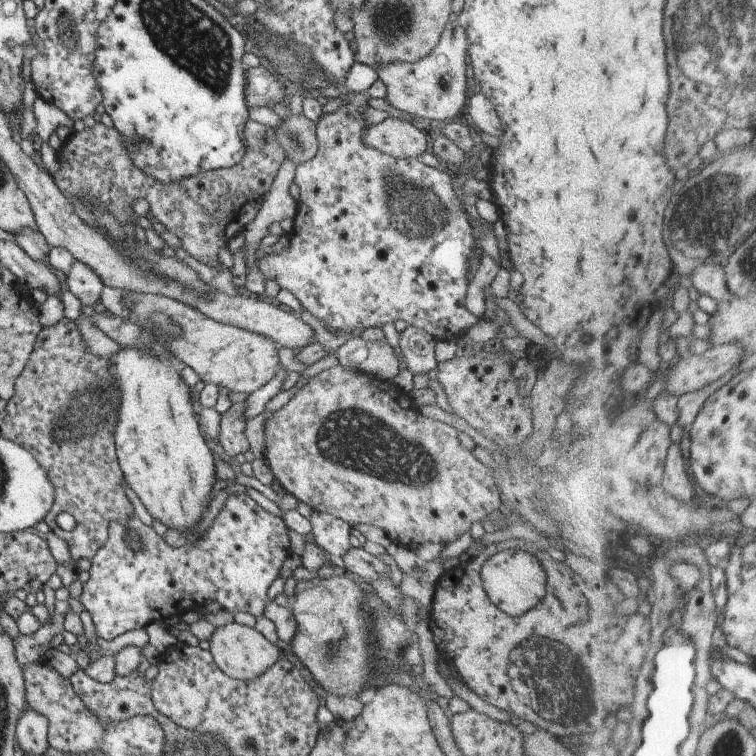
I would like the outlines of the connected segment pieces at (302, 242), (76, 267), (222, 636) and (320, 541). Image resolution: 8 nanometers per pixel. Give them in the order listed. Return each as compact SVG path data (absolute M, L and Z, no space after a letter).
M349 93L347 98L347 104L331 114L322 116L316 122L317 152L311 160L298 164L293 172L292 182L299 188L299 200L296 202L296 211L291 220L292 229L287 236L287 244L279 251L265 254L256 260L260 277L265 282L275 281L279 290L290 291L298 299L299 306L327 324L329 330L339 328L343 330L343 334L350 333L351 330L356 330L358 333L368 326L381 328L385 322L395 322L399 319L407 325L424 330L436 341L454 341L466 330L469 330L473 324L476 324L479 319L465 306L468 286L467 260L477 251L477 245L473 240L473 234L471 234L471 226L467 221L467 214L455 197L455 193L451 189L450 178L444 169L428 167L416 158L396 159L364 145L360 134L365 127L369 126L362 119L362 110L367 107L368 96L363 93Z
M73 261L65 278L66 285L73 296L79 300L86 311L90 311L90 306L100 299L100 292L104 287L99 277L82 262Z
M234 621L217 627L208 640L209 652L217 668L236 681L250 681L263 674L272 664L281 658L281 650L271 644L253 627L247 627Z
M312 511L309 517L309 539L320 546L327 556L342 557L349 549L349 528L346 522L327 513Z

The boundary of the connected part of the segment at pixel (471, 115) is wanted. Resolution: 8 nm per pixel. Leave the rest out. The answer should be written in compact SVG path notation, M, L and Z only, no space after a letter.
M475 93L467 101L469 104L465 122L474 130L500 139L503 136L501 124L491 103L481 93Z

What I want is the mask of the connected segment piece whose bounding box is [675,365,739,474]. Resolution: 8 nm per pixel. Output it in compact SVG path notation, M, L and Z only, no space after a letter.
M738 366L731 368L725 376L721 376L717 382L711 382L707 384L705 388L701 390L695 390L695 392L687 392L683 396L677 398L676 407L678 412L678 418L675 422L678 430L680 431L678 442L681 446L681 454L683 454L683 460L685 460L685 468L687 468L687 474L691 470L690 459L690 430L693 428L693 423L698 414L703 402L712 395L716 390L720 389L725 383L728 383L738 372Z

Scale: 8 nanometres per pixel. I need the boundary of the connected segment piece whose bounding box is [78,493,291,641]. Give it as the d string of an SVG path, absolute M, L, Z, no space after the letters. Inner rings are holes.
M245 493L229 497L222 504L221 510L219 510L218 514L212 520L209 528L203 532L202 536L199 539L191 538L191 540L188 540L187 543L182 544L179 548L171 548L166 545L163 536L158 536L151 527L143 525L137 516L133 516L130 519L127 519L124 523L114 521L110 523L106 541L90 559L90 569L88 570L89 578L82 584L78 601L81 603L84 610L87 611L87 614L91 616L96 636L103 638L103 640L106 641L115 638L115 636L119 636L119 634L123 634L123 632L127 632L127 630L144 628L147 624L149 624L149 622L153 622L155 620L158 620L163 625L166 625L168 622L174 621L175 619L192 615L196 609L203 606L206 600L215 600L217 604L220 604L221 608L227 610L227 612L231 612L231 614L234 614L235 612L247 612L247 614L251 614L251 616L257 618L262 616L264 606L271 601L266 593L267 587L277 578L278 570L281 564L283 564L283 560L289 557L290 554L287 529L282 521L282 518L265 511ZM128 531L132 531L136 534L140 547L137 547L136 549L130 547L130 544L126 541Z

